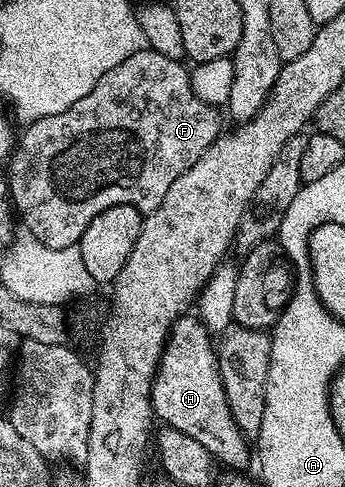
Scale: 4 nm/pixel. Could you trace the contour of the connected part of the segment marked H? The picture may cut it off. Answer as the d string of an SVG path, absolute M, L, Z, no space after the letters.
M182 315L173 324L173 330L165 340L157 374L153 376L149 402L158 422L165 421L161 423L168 428L183 431L183 435L191 435L195 443L203 443L214 462L221 464L222 461L226 470L245 471L248 467L249 457L251 461L250 442L239 431L231 415L231 407L227 407L214 338L196 316Z

